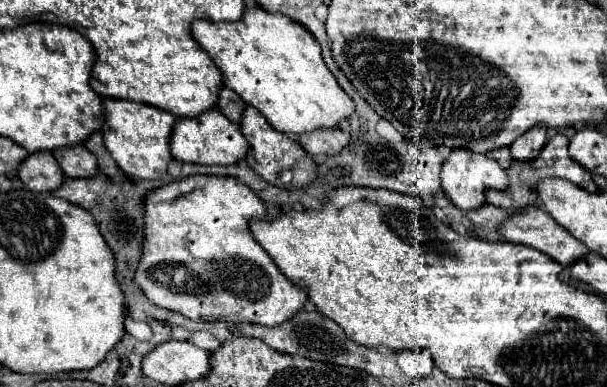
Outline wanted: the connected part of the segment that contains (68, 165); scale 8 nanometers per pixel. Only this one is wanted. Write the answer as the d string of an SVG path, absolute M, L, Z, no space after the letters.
M68 146L52 152L68 178L88 178L98 174L96 156L86 146Z

